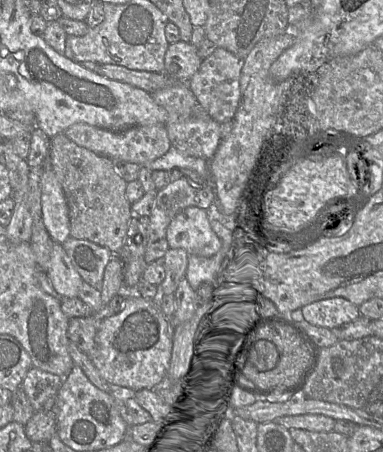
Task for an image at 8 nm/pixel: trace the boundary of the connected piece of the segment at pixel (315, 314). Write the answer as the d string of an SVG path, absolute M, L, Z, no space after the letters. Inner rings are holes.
M334 297L313 302L301 311L311 325L333 329L359 318L358 307L345 298Z

